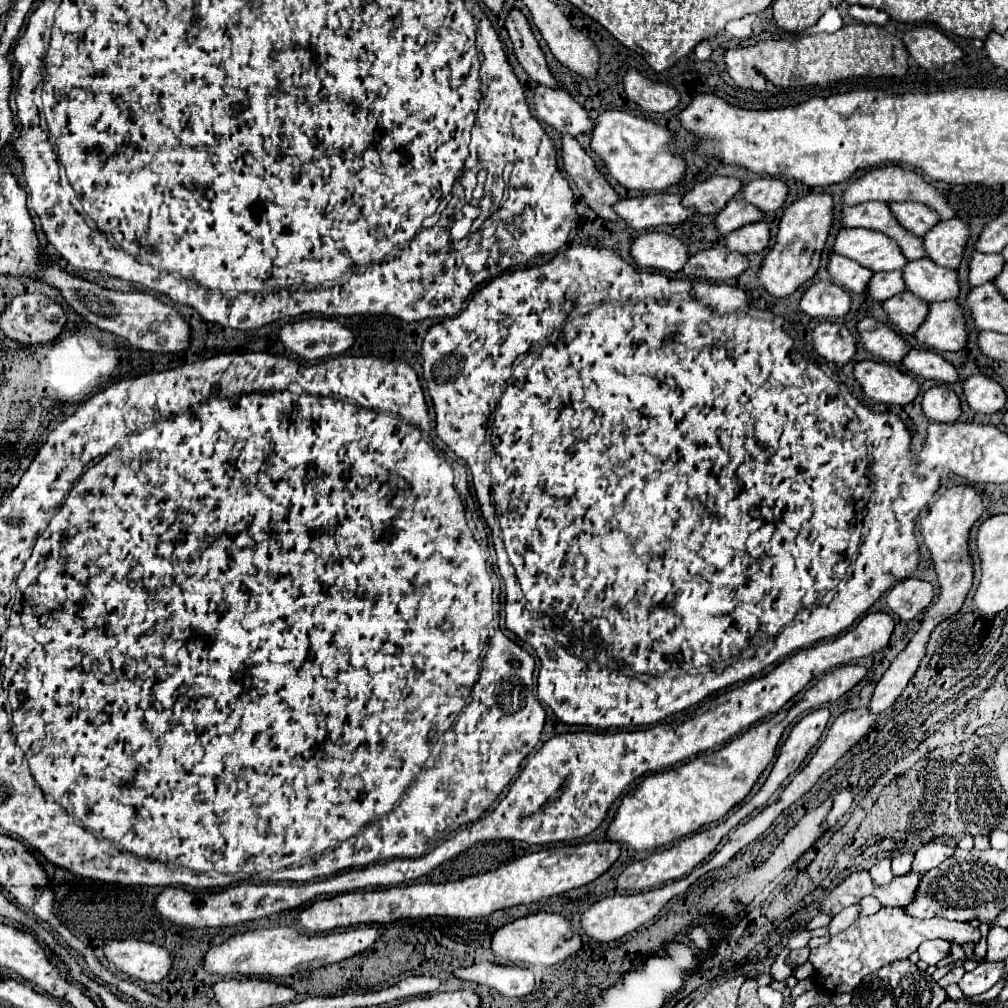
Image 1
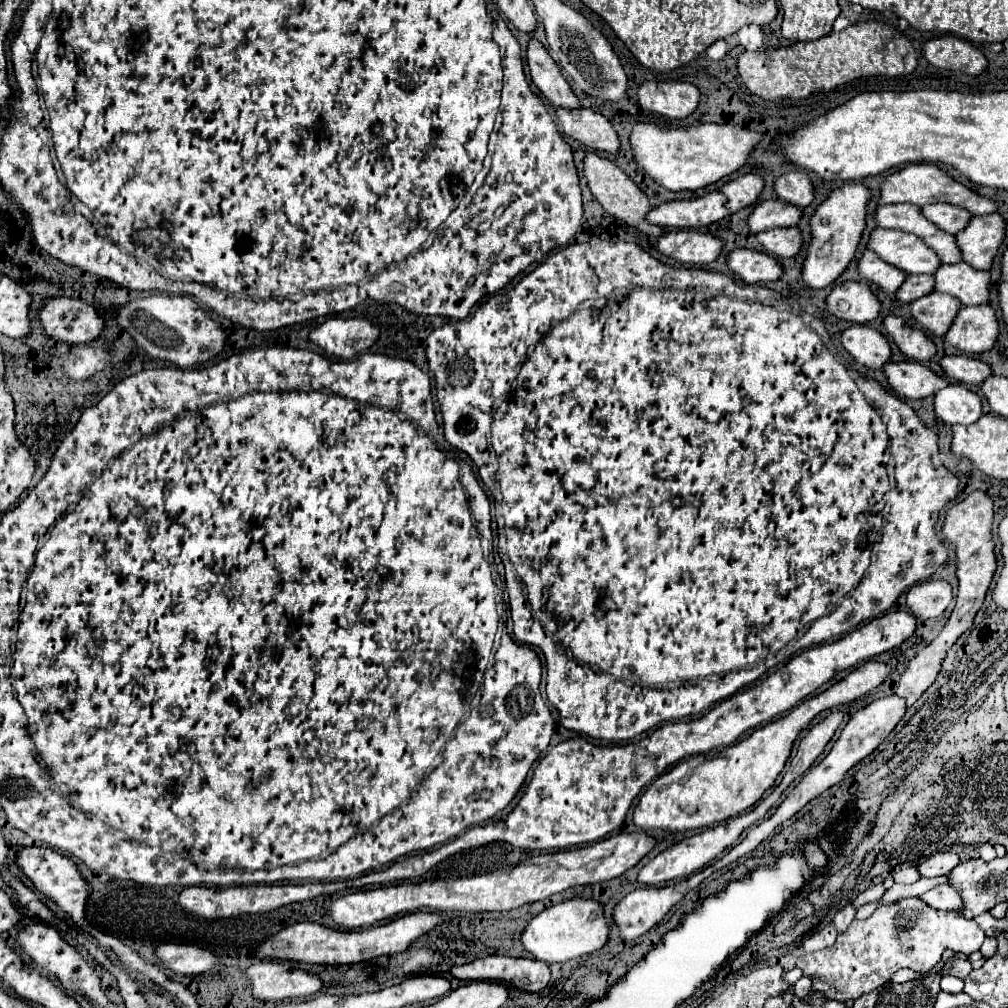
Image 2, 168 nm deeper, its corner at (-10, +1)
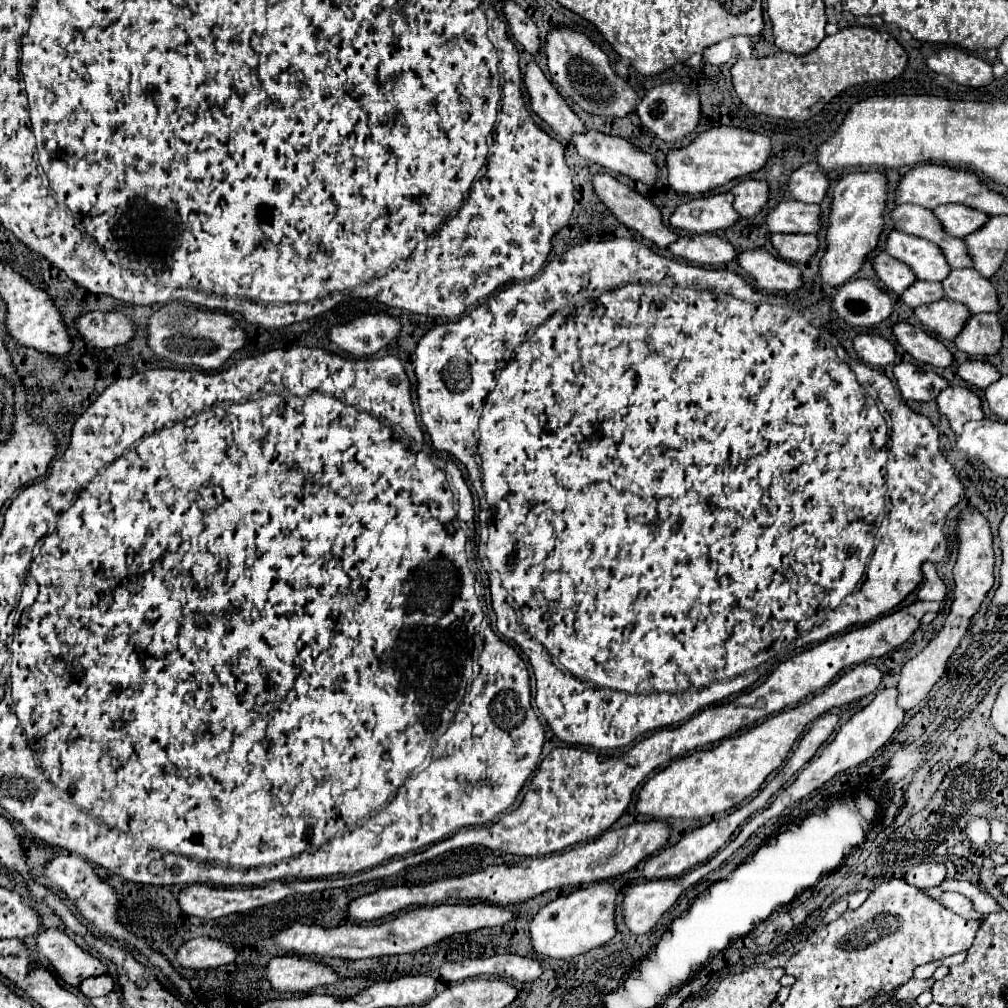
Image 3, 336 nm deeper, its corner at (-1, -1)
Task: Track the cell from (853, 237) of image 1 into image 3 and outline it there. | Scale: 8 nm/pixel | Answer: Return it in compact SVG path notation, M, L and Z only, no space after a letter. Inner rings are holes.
M901 231L889 233L885 253L909 265L919 281L941 281L949 271L949 265L937 245Z

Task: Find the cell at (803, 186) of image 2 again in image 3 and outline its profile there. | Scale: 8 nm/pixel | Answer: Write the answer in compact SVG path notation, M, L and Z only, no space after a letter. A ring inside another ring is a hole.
M807 163L789 175L787 187L791 197L797 201L821 203L829 187L829 181L823 171L817 171L817 163Z

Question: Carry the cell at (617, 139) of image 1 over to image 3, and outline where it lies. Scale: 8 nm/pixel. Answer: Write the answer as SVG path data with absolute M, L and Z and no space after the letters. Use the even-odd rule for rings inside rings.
M715 125L699 133L689 145L665 153L667 181L671 189L677 193L689 193L689 195L707 193L711 189L725 185L727 181L759 171L767 161L769 151L771 151L769 137L761 133L753 133L749 129L739 129L739 127Z

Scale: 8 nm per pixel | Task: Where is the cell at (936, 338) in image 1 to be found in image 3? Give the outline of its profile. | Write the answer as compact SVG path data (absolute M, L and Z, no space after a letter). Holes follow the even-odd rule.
M979 313L971 315L963 331L955 337L955 347L959 351L965 351L967 355L993 355L1001 349L1001 339L1003 339L1003 329L999 323L997 313Z

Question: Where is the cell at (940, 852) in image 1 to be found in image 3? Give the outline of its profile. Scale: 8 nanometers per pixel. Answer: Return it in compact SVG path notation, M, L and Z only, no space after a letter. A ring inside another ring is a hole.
M921 863L917 867L913 867L907 875L905 881L917 889L925 889L925 887L937 887L947 875L947 869L943 863Z

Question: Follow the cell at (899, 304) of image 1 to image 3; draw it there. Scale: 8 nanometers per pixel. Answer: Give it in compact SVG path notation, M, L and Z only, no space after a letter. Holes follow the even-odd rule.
M939 299L927 305L921 305L915 309L917 321L935 335L941 335L941 339L953 341L957 331L961 331L965 319L971 313L967 311L965 305L949 301L949 299Z

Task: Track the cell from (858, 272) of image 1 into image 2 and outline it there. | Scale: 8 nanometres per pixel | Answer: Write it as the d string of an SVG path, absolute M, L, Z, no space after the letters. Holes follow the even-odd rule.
M866 249L860 263L858 263L858 271L860 275L874 283L878 289L886 291L886 293L896 293L898 287L902 285L902 281L906 281L906 273L902 269L896 269L894 265L882 261L882 257L878 257L878 253Z

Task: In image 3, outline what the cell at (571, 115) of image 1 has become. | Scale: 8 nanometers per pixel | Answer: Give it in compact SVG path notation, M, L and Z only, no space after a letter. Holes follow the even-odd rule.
M599 131L575 133L571 139L577 153L605 169L629 175L645 185L655 185L657 165L651 153L643 153L623 137L605 135Z

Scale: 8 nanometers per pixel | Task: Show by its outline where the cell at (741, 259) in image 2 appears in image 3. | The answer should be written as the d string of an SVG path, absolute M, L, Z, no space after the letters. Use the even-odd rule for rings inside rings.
M743 251L739 253L737 263L755 279L761 291L793 291L801 287L801 271L767 251Z

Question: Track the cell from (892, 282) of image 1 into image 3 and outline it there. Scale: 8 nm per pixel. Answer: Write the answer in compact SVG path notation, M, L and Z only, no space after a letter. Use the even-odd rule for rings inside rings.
M915 281L907 291L903 291L901 299L911 307L919 307L919 305L925 305L925 303L933 303L937 299L943 297L943 291L941 291L941 285L939 283L927 283L927 281Z

